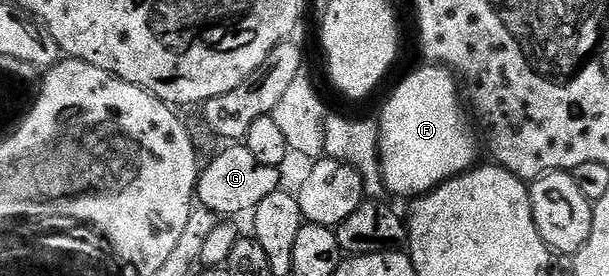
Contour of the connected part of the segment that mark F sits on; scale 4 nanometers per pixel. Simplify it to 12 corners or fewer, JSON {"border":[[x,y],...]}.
{"border":[[433,63],[380,116],[387,190],[417,199],[475,168],[460,85]]}

